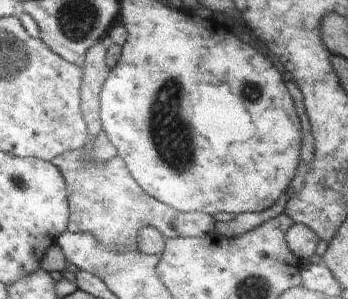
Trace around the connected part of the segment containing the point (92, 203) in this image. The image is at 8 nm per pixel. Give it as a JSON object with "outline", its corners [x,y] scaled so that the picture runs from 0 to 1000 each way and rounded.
{"outline":[[[218,505],[167,518],[144,538],[178,575],[190,619],[198,692],[193,773],[261,783],[307,839],[345,846],[399,836],[394,779],[405,759],[443,759],[468,793],[491,799],[615,779],[612,722],[572,709],[520,712],[422,652],[342,518],[302,545],[284,535],[261,565],[250,565],[259,548],[239,548],[227,532],[239,532],[239,522]]]}

